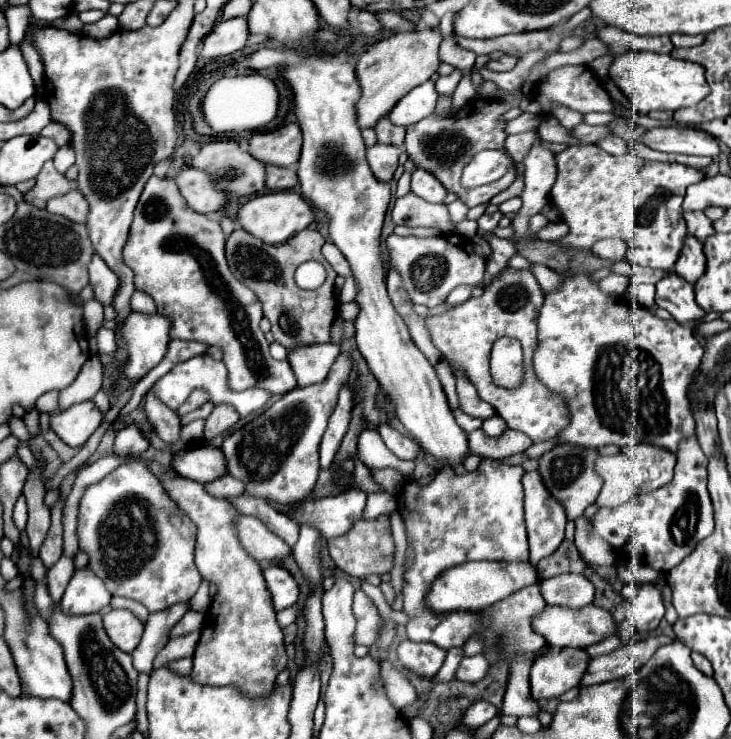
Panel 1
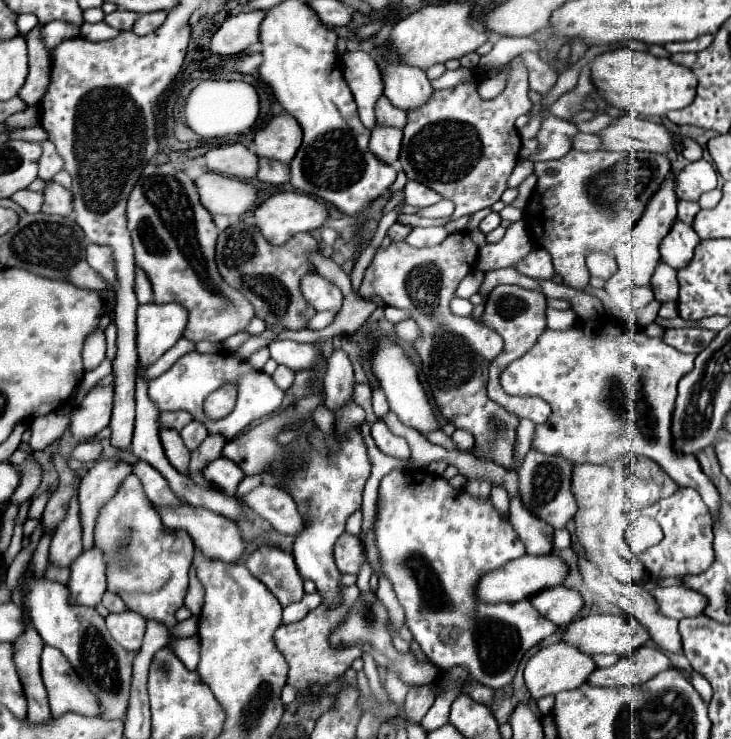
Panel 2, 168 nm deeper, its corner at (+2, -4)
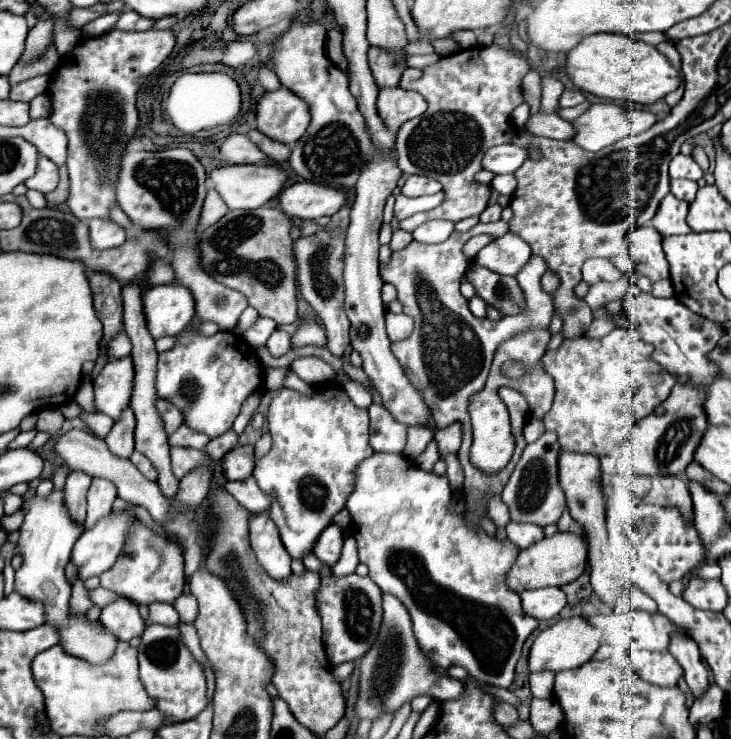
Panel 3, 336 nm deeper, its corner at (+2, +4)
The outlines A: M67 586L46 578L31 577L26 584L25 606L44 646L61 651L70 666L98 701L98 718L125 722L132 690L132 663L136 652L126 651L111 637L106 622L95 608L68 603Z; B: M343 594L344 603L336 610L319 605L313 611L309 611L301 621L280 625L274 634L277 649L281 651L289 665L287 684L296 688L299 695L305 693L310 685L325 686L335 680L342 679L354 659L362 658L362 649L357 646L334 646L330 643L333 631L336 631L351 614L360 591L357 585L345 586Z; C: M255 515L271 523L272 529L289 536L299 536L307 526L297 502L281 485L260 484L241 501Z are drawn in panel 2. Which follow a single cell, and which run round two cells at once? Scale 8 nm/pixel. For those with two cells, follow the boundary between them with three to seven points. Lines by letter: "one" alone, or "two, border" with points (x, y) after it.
A: one
B: one
C: one

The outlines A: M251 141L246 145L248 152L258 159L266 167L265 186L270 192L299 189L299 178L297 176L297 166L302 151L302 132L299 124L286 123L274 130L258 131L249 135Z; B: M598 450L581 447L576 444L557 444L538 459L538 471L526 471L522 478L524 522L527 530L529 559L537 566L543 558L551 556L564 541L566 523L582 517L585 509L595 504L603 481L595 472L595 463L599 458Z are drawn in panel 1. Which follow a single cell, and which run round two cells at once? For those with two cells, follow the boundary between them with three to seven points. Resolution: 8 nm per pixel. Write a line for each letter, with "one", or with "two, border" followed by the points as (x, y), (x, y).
A: two, border (265, 164), (270, 163), (295, 169)
B: two, border (538, 471), (542, 484), (563, 507), (568, 520)

